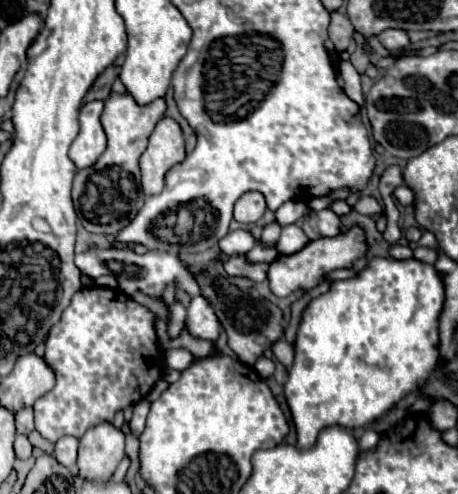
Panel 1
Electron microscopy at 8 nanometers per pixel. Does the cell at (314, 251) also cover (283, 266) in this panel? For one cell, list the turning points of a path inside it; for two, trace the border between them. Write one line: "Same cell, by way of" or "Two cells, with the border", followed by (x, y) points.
Same cell, by way of (283, 265)

